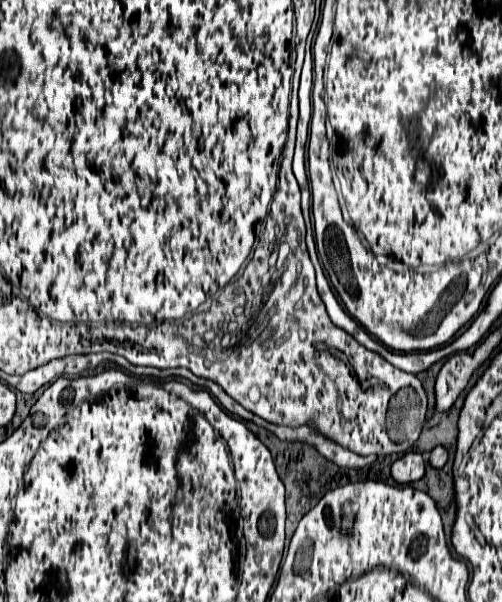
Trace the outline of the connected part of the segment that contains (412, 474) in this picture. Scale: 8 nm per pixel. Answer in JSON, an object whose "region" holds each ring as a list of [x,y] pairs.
{"region":[[[407,453],[401,459],[397,459],[391,467],[391,477],[403,485],[419,481],[423,475],[425,475],[425,459],[421,453]]]}

